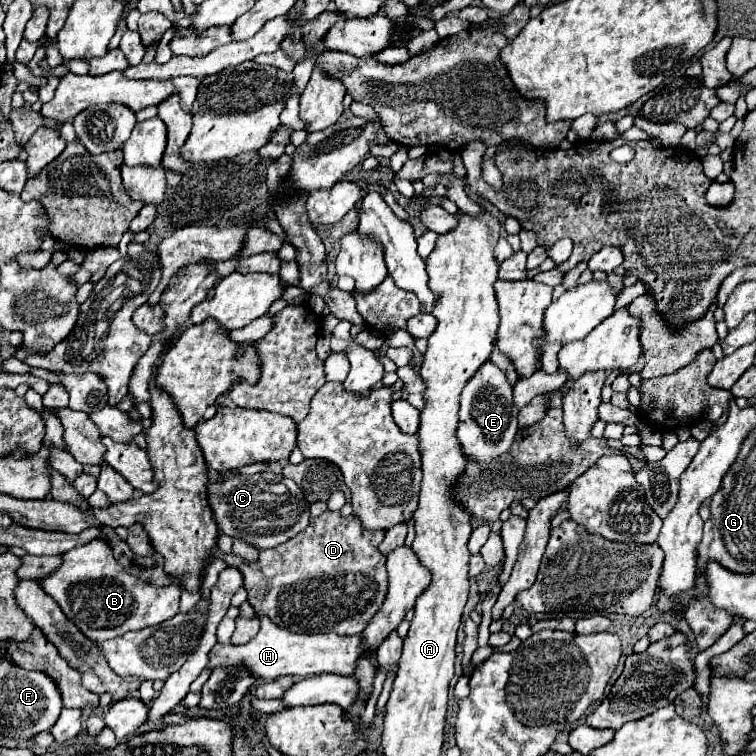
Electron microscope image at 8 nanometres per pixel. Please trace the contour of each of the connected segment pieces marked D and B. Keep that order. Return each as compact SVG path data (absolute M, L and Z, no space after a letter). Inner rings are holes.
M326 510L318 518L310 518L306 530L302 530L294 540L280 544L272 550L260 550L256 562L242 562L238 556L214 552L216 558L224 558L230 566L236 566L244 574L244 588L248 590L248 602L256 610L256 614L264 614L274 624L288 628L294 634L360 634L368 624L370 616L382 604L388 588L386 578L386 558L378 552L378 544L384 540L384 532L362 532L358 520L354 516L340 516L338 512Z
M102 538L64 552L60 568L40 578L38 584L56 600L66 618L72 620L84 632L84 636L94 642L112 640L130 630L156 626L179 612L179 585L152 588L136 580L126 570L122 570L122 566L114 560L110 552L110 546Z

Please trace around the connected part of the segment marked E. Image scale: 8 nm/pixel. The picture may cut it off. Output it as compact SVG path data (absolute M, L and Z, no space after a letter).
M486 362L470 380L470 384L466 384L466 388L462 390L458 442L466 458L480 466L486 466L494 458L506 454L518 432L516 414L518 408L514 408L512 404L512 386L508 384L504 372L492 362Z

